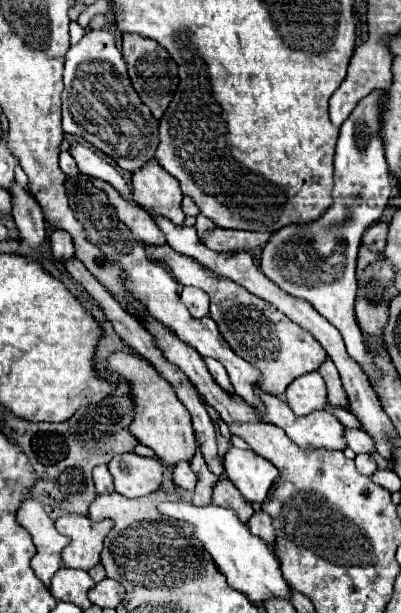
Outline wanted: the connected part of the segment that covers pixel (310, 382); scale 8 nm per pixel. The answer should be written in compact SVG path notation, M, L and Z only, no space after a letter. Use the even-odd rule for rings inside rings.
M318 372L302 374L300 378L292 380L284 394L290 408L298 416L306 416L326 406L326 384Z

